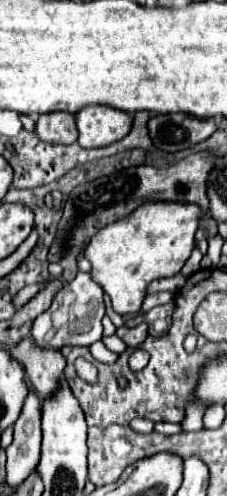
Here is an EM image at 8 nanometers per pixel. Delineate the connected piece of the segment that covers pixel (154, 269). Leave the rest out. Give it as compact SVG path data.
M142 205L126 221L106 225L106 229L94 235L84 255L92 263L92 279L110 295L118 315L138 313L146 297L146 287L154 279L180 273L194 249L196 229L198 205Z

